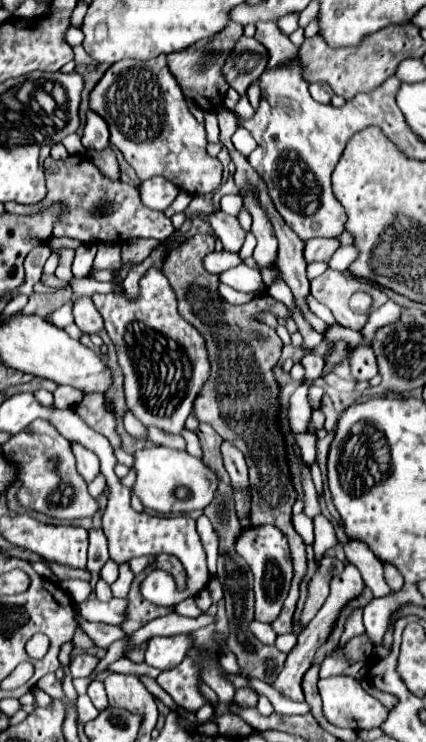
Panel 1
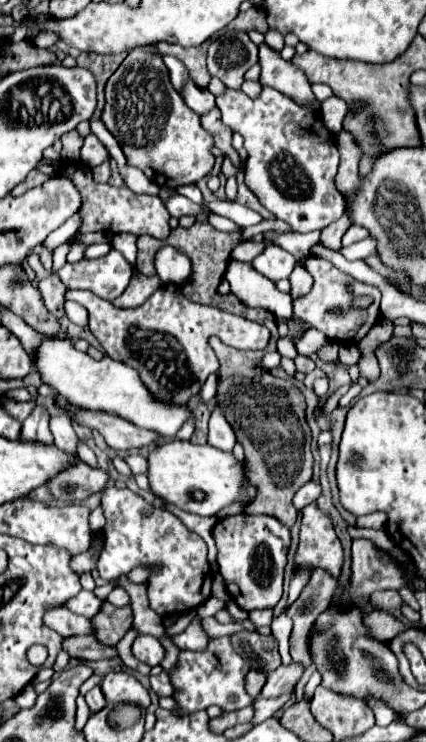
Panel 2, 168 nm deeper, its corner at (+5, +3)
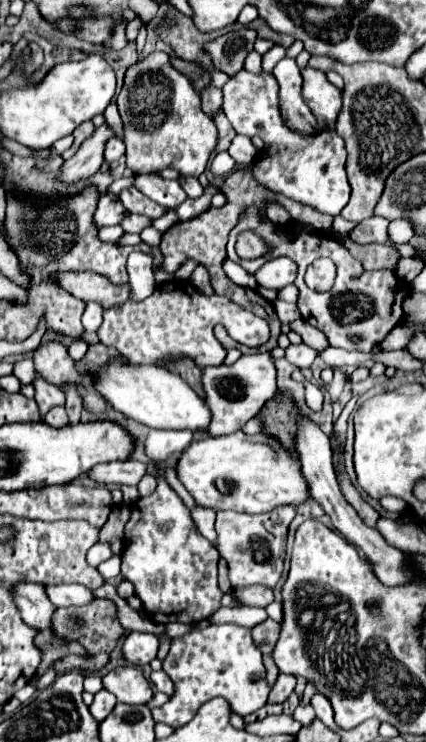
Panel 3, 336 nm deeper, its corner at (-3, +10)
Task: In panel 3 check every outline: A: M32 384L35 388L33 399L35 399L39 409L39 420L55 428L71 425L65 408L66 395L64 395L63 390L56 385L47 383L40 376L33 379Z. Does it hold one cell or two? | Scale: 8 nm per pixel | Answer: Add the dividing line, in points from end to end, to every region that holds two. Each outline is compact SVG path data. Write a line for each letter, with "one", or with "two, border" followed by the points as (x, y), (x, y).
A: two, border (64, 406), (56, 405), (51, 408), (44, 415), (45, 421)

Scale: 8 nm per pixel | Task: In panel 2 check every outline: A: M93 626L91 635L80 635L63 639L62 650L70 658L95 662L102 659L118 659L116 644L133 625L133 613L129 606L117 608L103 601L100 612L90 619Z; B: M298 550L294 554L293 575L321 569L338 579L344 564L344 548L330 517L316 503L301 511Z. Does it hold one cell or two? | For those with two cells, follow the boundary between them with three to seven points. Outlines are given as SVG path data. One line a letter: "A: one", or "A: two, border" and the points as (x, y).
A: two, border (92, 634), (103, 645), (114, 647)
B: one

